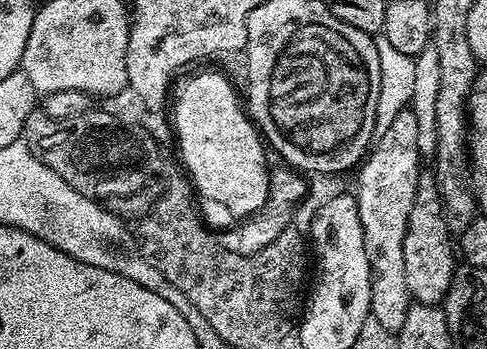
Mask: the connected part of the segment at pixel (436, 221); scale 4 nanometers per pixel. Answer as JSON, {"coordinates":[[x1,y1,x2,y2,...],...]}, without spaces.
{"coordinates":[[419,171,418,185,416,186,416,198,412,198,412,211,408,214,408,230,404,234,404,278,408,282,411,301,419,304,441,305,446,299,448,290,452,286,454,269,456,267,456,244,452,239,452,233,442,205,442,195,438,189,439,177,433,171]]}

